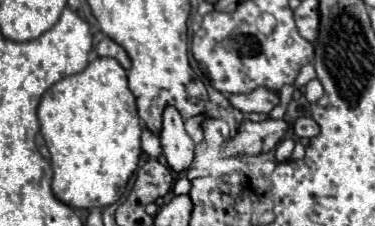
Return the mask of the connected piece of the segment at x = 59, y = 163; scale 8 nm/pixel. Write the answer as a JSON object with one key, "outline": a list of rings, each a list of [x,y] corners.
{"outline":[[[95,58],[83,72],[59,80],[43,94],[37,116],[41,134],[51,152],[51,190],[57,200],[75,210],[105,208],[109,204],[115,204],[123,196],[129,178],[137,168],[143,130],[141,118],[135,108],[135,98],[127,88],[127,74],[121,64],[113,58]]]}

